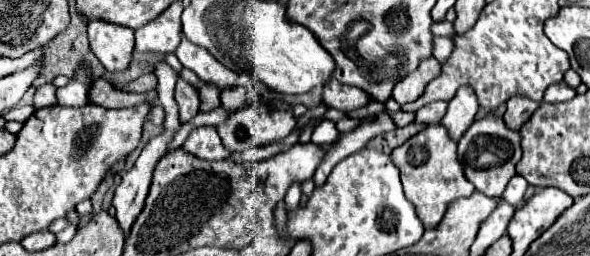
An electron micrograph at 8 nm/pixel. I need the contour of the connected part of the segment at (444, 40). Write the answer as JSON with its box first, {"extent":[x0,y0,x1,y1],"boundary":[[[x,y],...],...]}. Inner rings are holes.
{"extent":[433,37,453,61],"boundary":[[[437,37],[435,41],[433,41],[433,55],[435,55],[435,59],[439,59],[439,61],[447,61],[447,57],[451,55],[451,51],[453,51],[453,41],[451,41],[453,37]]]}

